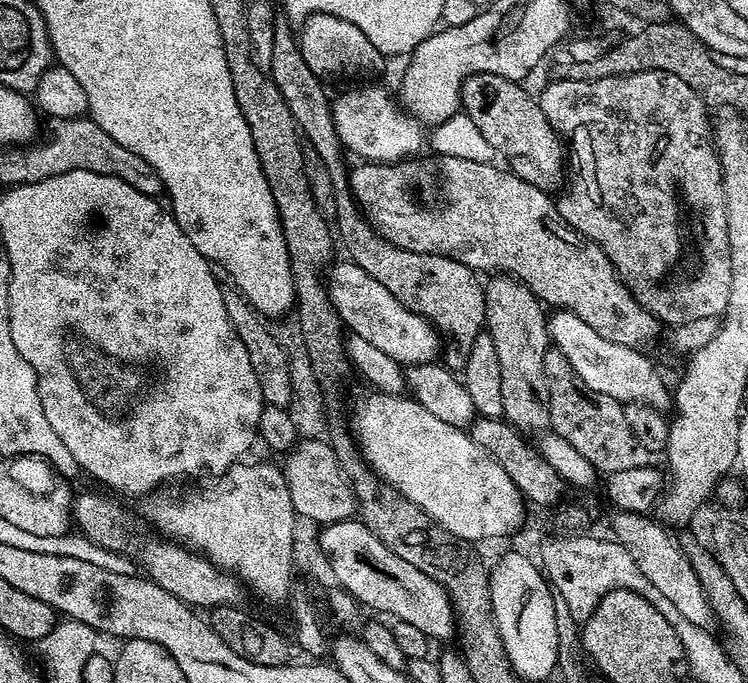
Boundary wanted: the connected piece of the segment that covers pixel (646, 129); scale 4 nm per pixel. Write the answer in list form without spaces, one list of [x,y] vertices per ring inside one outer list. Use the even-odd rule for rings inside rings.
[[[666,70],[628,72],[624,76],[607,76],[597,80],[554,80],[545,85],[545,88],[538,92],[542,114],[546,114],[546,122],[550,122],[552,129],[562,137],[566,145],[568,171],[566,187],[559,193],[561,196],[558,196],[556,200],[556,208],[565,222],[575,232],[581,232],[603,250],[606,258],[610,258],[610,262],[615,266],[617,276],[631,290],[636,301],[665,325],[677,326],[711,315],[723,317],[732,293],[730,290],[730,274],[732,273],[730,230],[726,218],[726,190],[722,166],[716,153],[714,124],[711,119],[708,121],[709,105],[693,88],[686,86],[686,82],[678,78],[678,74],[666,74]]]

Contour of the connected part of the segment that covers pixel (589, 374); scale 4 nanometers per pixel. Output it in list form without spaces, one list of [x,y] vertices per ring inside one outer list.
[[[563,310],[553,311],[548,316],[548,334],[566,362],[574,366],[574,374],[578,374],[590,390],[598,390],[598,394],[606,394],[621,402],[636,401],[661,410],[667,409],[667,404],[669,407],[670,388],[660,381],[655,366],[643,356],[640,348],[610,342],[610,338],[602,338],[602,334],[586,326],[578,314]]]

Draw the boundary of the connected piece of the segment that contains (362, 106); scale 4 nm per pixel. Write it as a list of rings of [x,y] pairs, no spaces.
[[[376,82],[365,84],[368,84],[365,88],[348,88],[337,100],[335,97],[331,101],[332,117],[340,143],[364,162],[390,164],[403,161],[408,158],[404,156],[419,150],[423,140],[425,143],[425,129],[415,116],[408,115],[393,93],[391,96],[386,89],[379,88]]]

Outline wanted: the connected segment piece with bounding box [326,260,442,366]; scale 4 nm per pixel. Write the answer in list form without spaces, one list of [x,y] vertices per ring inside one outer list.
[[[349,260],[334,264],[327,273],[326,287],[341,323],[347,329],[349,327],[353,335],[385,351],[402,366],[430,364],[438,358],[442,338],[436,328],[424,316],[398,302],[386,286],[375,281],[357,264]]]

